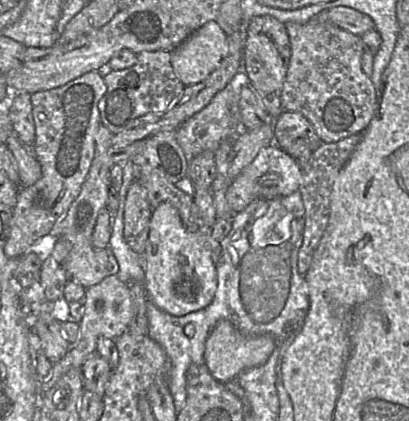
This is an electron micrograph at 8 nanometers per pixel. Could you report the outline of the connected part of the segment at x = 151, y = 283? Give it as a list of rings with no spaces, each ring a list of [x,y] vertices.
[[[162,203],[152,210],[142,258],[144,285],[149,299],[173,316],[183,316],[208,306],[217,288],[215,262],[196,237],[183,225],[177,210]]]

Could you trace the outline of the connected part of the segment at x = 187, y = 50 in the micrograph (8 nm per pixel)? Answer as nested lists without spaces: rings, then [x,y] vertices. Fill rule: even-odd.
[[[216,20],[202,24],[171,52],[171,65],[185,85],[204,80],[227,53],[227,36]]]

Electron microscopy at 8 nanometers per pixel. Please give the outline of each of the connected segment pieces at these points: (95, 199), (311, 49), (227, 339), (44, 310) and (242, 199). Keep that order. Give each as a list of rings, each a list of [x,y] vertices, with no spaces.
[[[103,125],[99,126],[96,135],[96,155],[89,170],[88,176],[82,185],[77,198],[71,203],[66,213],[58,220],[51,234],[59,238],[68,239],[72,243],[72,249],[65,260],[65,268],[70,280],[88,288],[99,283],[109,275],[115,275],[119,266],[110,248],[96,248],[92,244],[92,232],[96,224],[97,216],[101,210],[107,208],[107,200],[110,188],[110,170],[114,163],[108,154],[111,147],[113,133]]]
[[[321,11],[318,16],[306,23],[285,22],[291,45],[291,58],[281,94],[284,111],[302,114],[313,125],[322,142],[336,142],[354,134],[362,133],[373,119],[378,106],[378,91],[362,68],[362,58],[366,51],[360,35],[337,27],[327,21],[327,14]]]
[[[220,320],[206,338],[204,362],[215,379],[226,383],[246,369],[263,365],[270,358],[276,345],[276,339],[269,334],[243,334],[229,320]]]
[[[46,298],[43,302],[25,305],[21,302],[23,314],[33,313],[37,318],[34,321],[33,332],[41,339],[42,352],[48,360],[54,364],[60,361],[69,350],[67,342],[61,333],[61,326],[58,320],[51,316],[54,302]]]
[[[279,146],[262,148],[255,159],[236,178],[225,192],[226,201],[235,213],[243,210],[256,199],[270,200],[287,196],[298,190],[302,178],[302,168]]]

